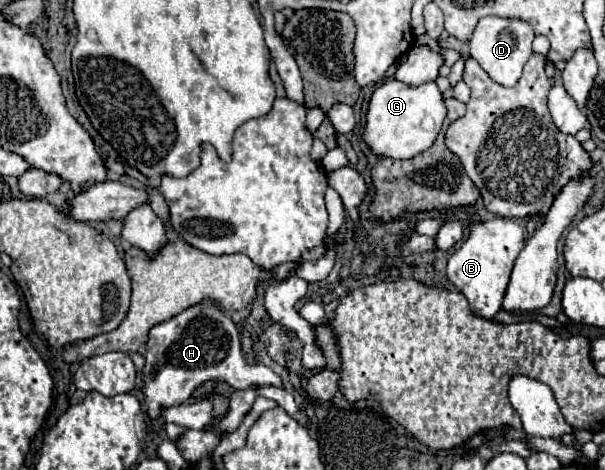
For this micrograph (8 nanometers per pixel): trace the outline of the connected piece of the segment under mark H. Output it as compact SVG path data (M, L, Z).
M203 299L175 317L151 327L149 341L145 345L143 373L145 409L155 429L163 427L159 417L163 407L185 403L193 391L207 381L225 381L233 389L249 389L251 385L273 385L277 389L285 389L275 371L265 365L251 365L243 357L235 323L211 299Z

